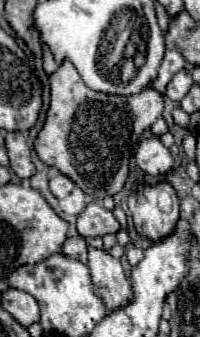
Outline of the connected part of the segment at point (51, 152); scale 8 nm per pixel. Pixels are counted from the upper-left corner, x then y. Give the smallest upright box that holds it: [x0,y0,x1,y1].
[35,60,163,200]

